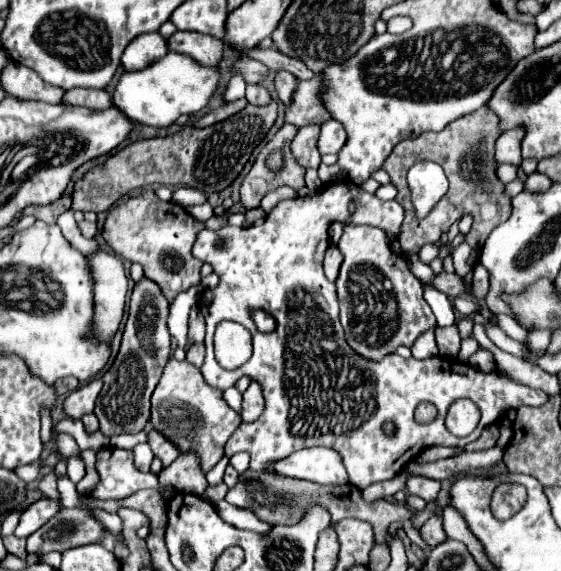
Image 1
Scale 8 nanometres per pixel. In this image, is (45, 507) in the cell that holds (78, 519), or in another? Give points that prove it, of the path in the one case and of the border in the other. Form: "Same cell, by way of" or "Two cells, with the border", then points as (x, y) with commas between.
Two cells, with the border (27, 539), (36, 530), (44, 527), (44, 524), (47, 524), (63, 508)

